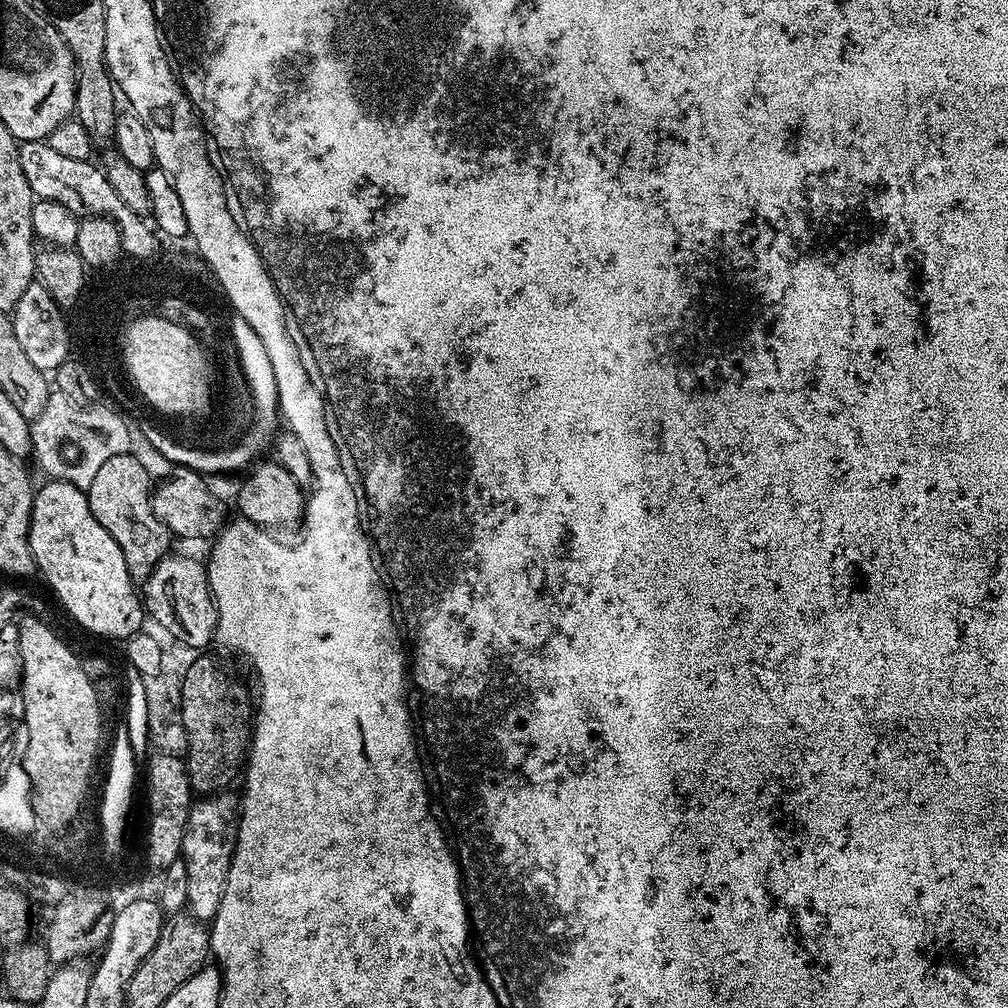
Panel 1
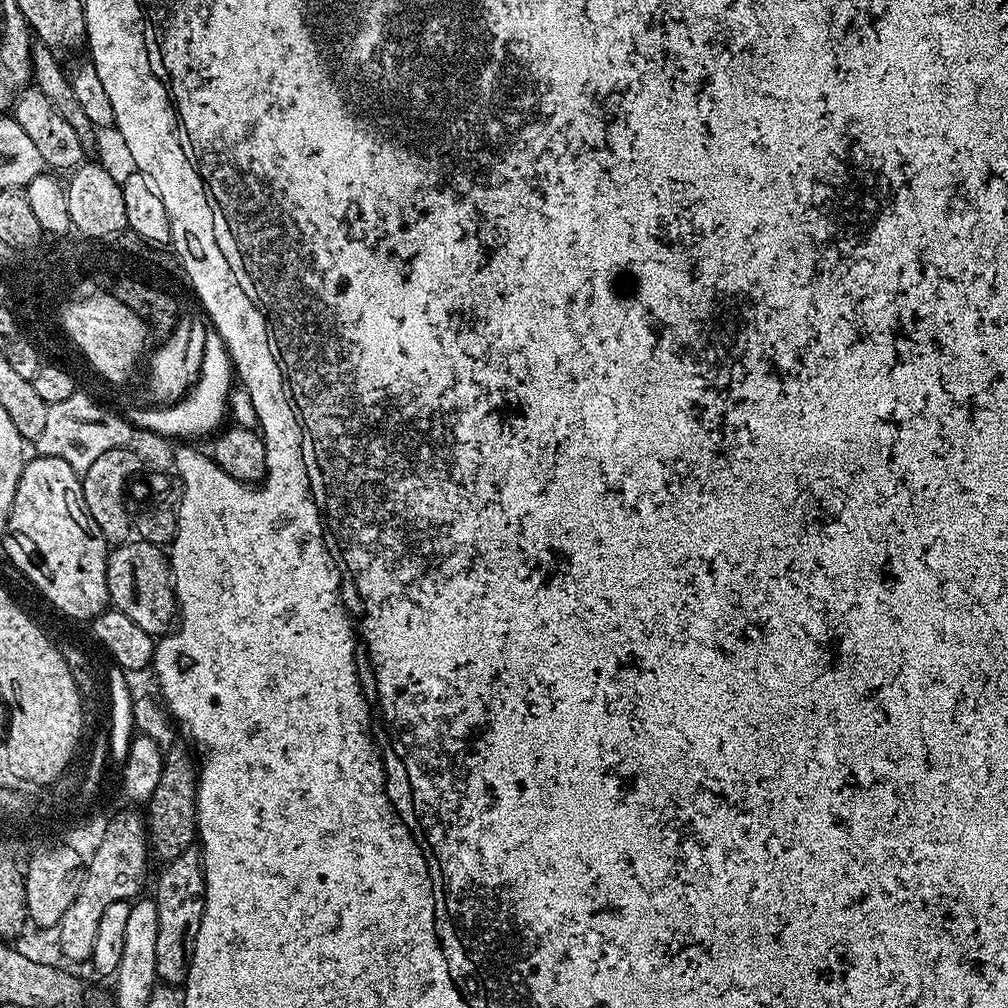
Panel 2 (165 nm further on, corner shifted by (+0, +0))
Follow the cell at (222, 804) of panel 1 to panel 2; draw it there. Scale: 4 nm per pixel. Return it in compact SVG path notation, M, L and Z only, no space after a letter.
M199 847L187 848L163 865L156 880L154 899L158 906L158 954L156 975L165 984L183 985L192 965L194 942L204 913L204 861Z

